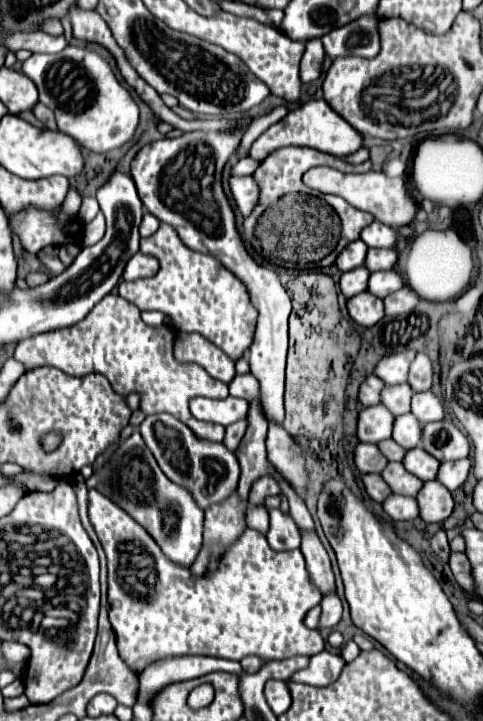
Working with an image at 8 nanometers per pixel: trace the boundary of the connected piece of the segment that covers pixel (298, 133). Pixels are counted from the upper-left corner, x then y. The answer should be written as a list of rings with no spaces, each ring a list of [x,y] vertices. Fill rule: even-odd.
[[[309,99],[307,103],[301,103],[297,109],[289,111],[281,121],[271,125],[267,131],[263,131],[259,139],[253,143],[249,155],[257,161],[263,161],[271,151],[287,145],[311,147],[329,155],[345,157],[355,153],[359,147],[363,147],[363,137],[349,123],[345,123],[345,119],[339,117],[323,99]]]

